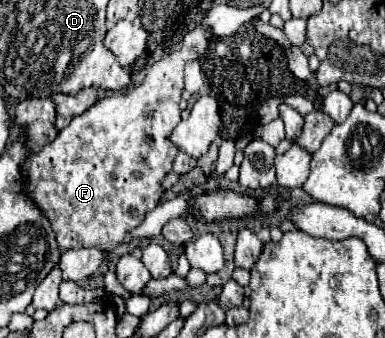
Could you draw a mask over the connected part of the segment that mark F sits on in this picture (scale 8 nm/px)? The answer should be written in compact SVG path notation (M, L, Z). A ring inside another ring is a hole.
M201 27L189 31L181 41L183 47L157 61L139 85L125 93L99 99L93 107L77 115L65 129L61 129L53 143L27 157L23 165L27 193L49 217L51 227L57 233L57 245L61 253L67 249L93 245L111 251L123 241L131 227L143 221L147 211L157 207L163 195L161 181L171 171L171 163L177 155L177 147L169 141L169 135L181 121L179 99L183 91L183 65L191 59L199 59L211 41L215 41L215 35Z

